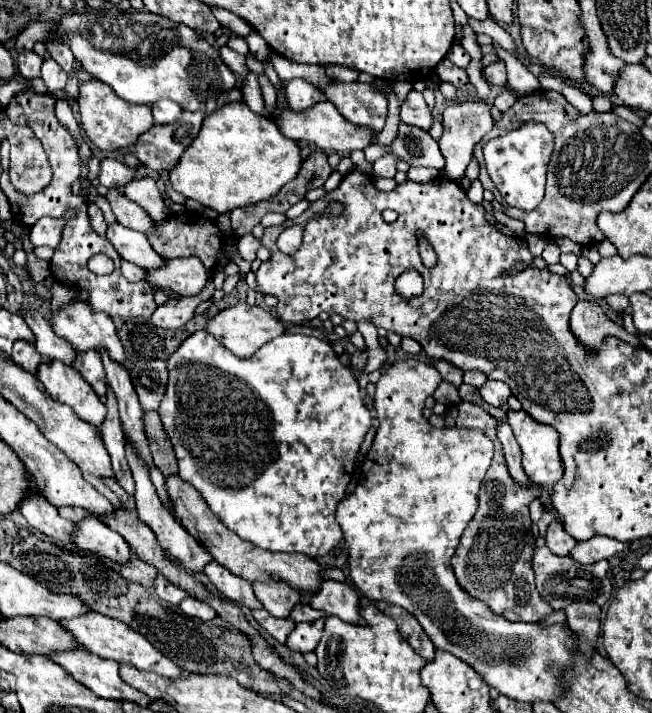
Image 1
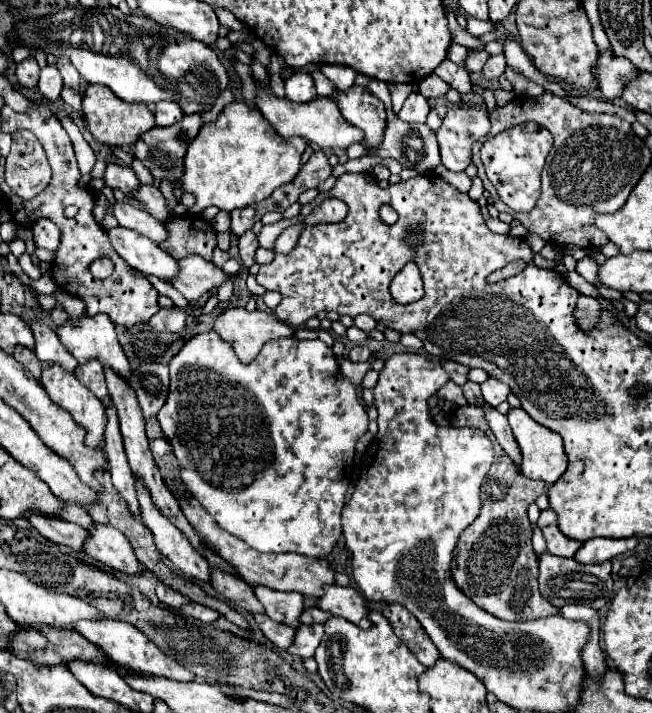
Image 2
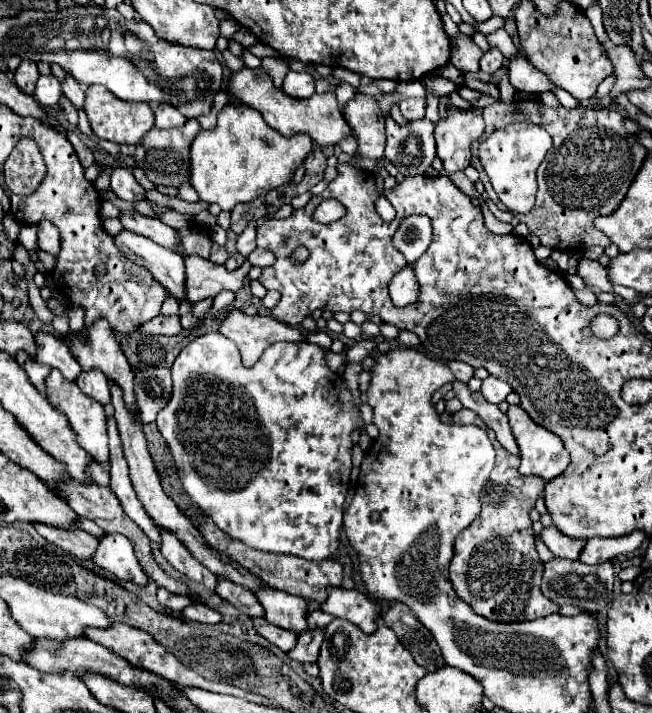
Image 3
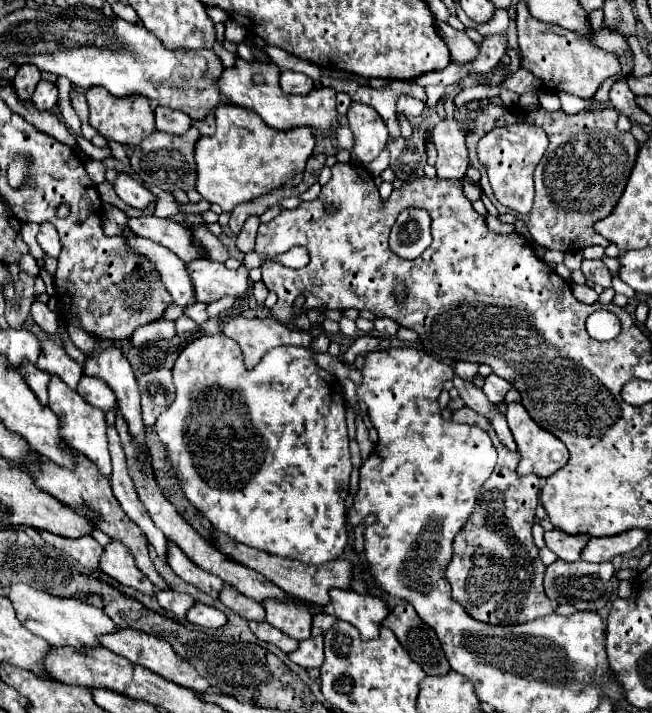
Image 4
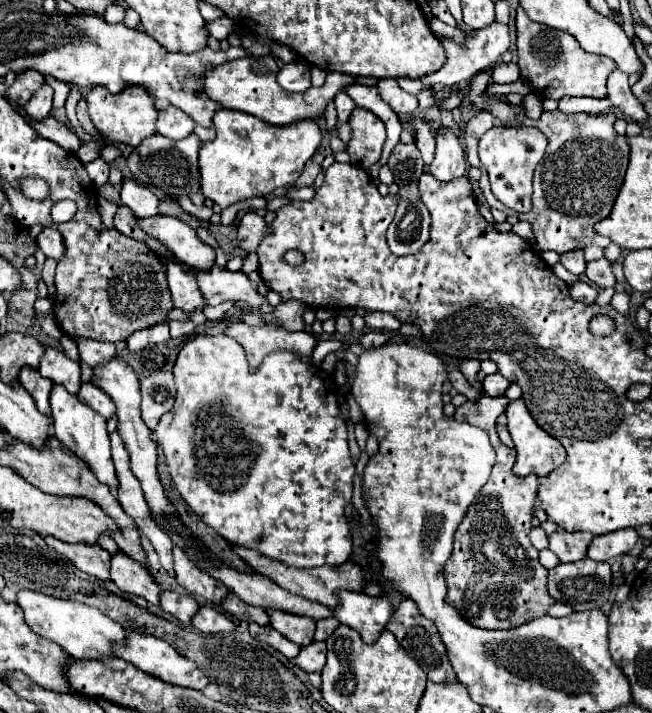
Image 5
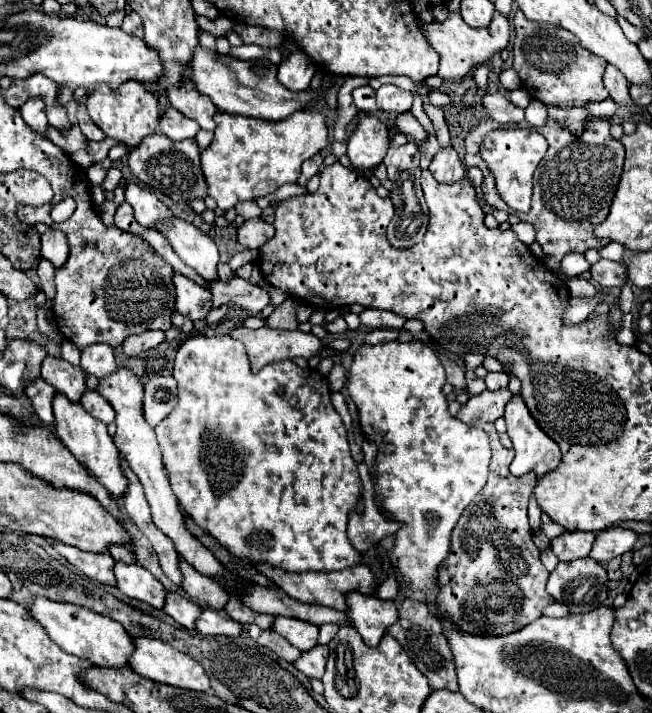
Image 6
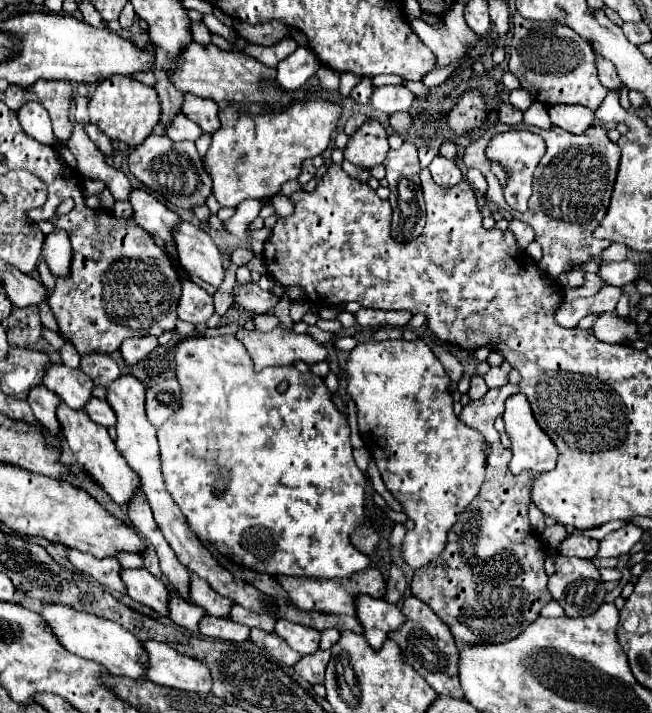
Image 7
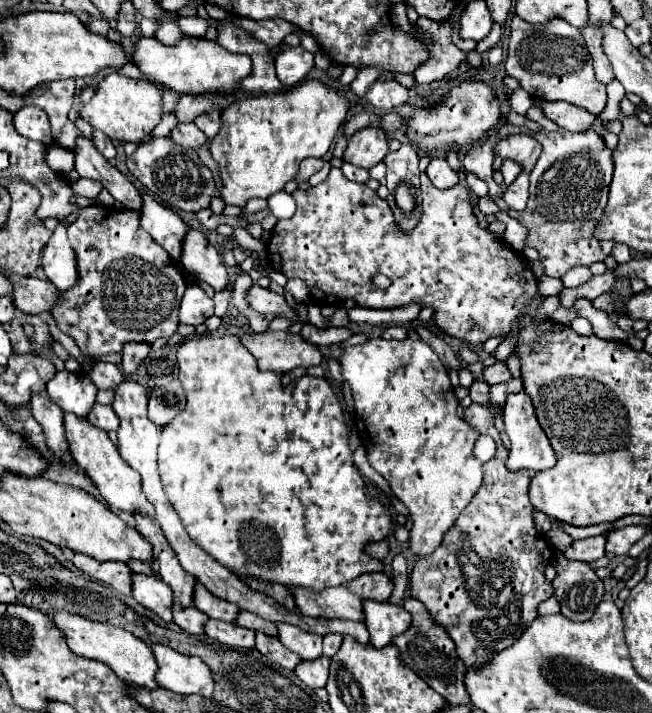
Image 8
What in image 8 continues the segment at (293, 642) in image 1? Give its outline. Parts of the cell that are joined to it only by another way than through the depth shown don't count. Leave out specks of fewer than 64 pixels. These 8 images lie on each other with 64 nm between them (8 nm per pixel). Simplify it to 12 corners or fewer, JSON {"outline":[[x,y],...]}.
{"outline":[[330,660],[300,662],[294,674],[312,690],[328,682]]}

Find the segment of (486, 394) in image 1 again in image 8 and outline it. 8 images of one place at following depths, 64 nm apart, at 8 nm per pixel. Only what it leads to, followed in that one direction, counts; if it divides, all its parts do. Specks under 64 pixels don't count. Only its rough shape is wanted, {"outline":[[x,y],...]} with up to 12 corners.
{"outline":[[506,362],[484,368],[490,386],[512,378]]}

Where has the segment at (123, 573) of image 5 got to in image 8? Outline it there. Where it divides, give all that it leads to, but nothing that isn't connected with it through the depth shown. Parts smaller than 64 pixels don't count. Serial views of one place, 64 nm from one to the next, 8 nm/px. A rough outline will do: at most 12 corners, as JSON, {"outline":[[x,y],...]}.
{"outline":[[144,574],[134,576],[134,598],[172,622],[172,590]]}

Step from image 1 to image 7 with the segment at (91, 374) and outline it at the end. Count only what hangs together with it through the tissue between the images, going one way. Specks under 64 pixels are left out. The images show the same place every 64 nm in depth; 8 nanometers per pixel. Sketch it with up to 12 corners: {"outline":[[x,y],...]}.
{"outline":[[90,398],[84,410],[104,428],[116,426],[106,400]]}

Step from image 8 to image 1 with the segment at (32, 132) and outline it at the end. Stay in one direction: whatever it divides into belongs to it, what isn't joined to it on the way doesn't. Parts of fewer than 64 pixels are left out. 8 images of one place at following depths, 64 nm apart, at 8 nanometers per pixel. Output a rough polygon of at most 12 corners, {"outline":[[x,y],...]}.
{"outline":[[52,58],[42,64],[46,94],[64,90],[68,76]]}

